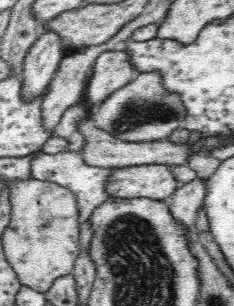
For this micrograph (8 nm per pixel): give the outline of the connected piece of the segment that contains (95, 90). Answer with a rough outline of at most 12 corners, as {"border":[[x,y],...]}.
{"border":[[127,50],[95,60],[83,101],[93,109],[139,75]]}

